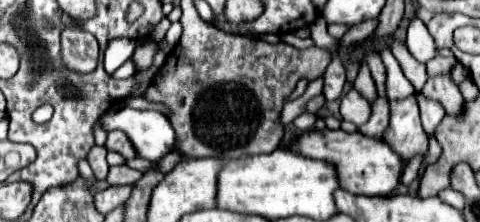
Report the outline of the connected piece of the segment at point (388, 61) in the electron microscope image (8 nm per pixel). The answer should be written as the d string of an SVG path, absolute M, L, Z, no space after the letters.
M384 47L380 51L380 57L382 57L382 63L386 67L386 97L388 99L404 99L404 97L412 95L412 85L404 77L392 51L388 47Z

